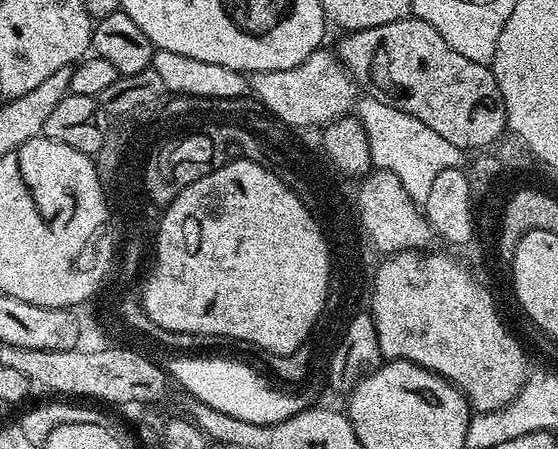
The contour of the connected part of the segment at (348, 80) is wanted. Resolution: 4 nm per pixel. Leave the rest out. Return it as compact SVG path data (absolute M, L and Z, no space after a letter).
M332 49L311 52L303 64L286 70L258 70L248 79L252 97L286 127L317 126L324 128L330 122L344 118L354 109L359 98L359 86Z

